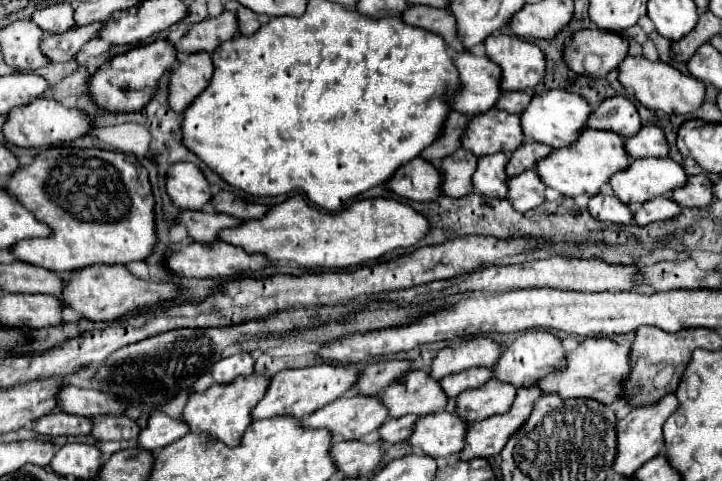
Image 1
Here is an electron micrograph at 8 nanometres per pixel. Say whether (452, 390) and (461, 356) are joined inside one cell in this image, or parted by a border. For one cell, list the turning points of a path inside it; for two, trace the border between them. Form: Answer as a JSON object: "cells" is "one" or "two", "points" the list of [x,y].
{"cells":"two","points":[[440,380],[451,373],[458,373],[463,371],[463,369],[470,369],[471,367],[485,366],[495,368]]}

